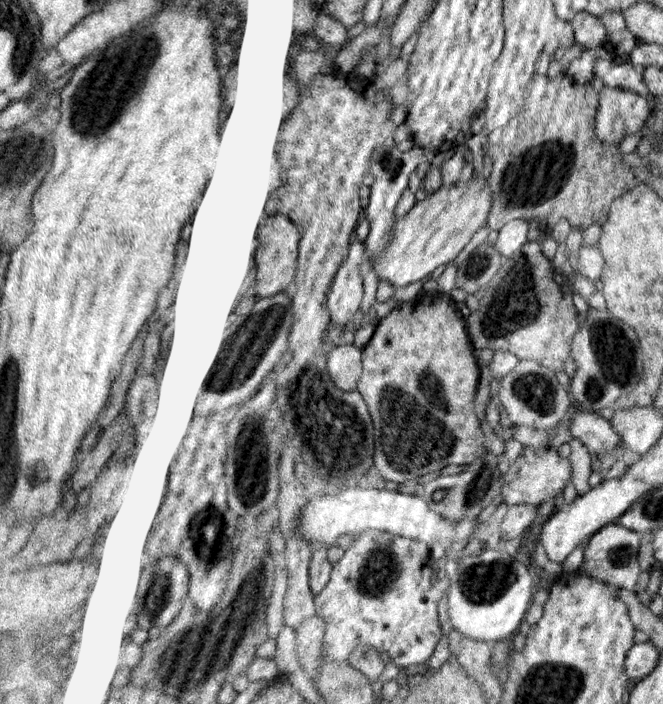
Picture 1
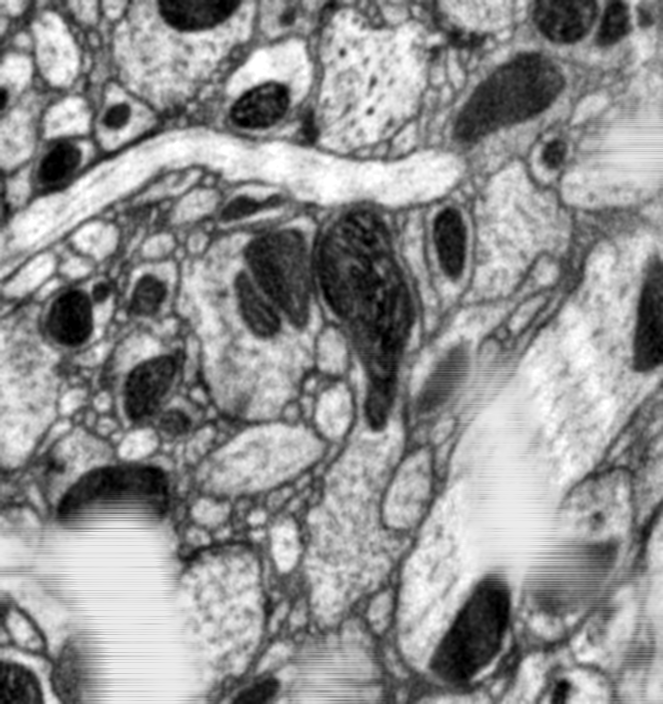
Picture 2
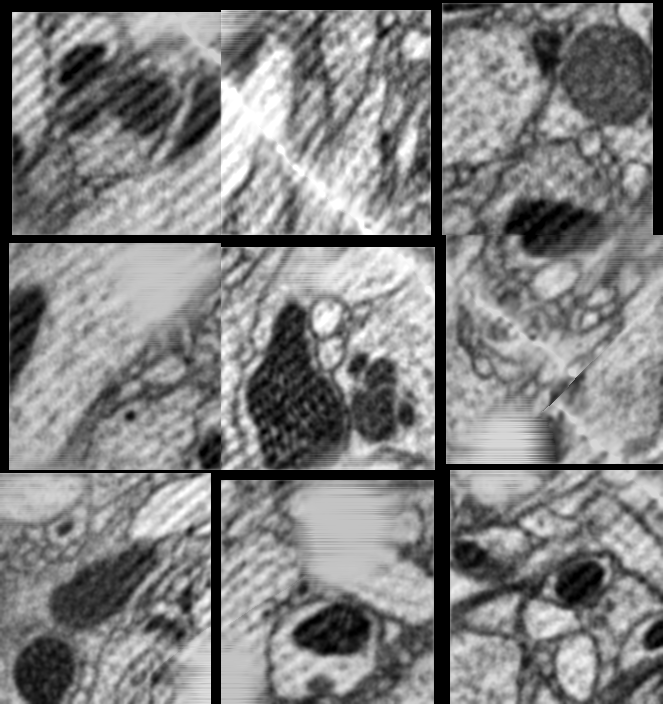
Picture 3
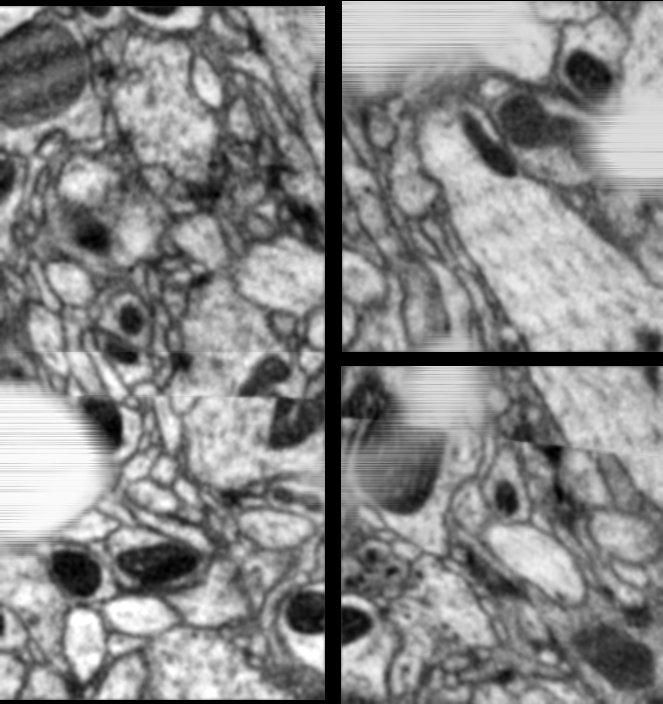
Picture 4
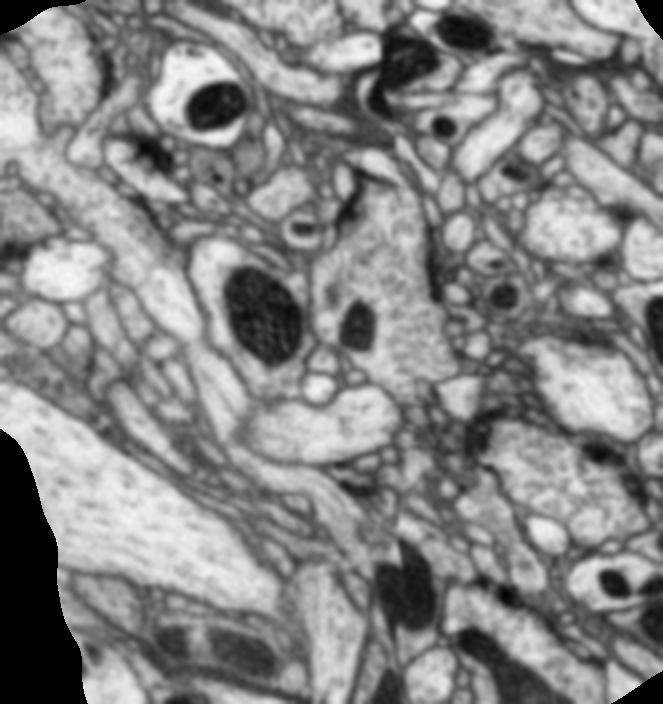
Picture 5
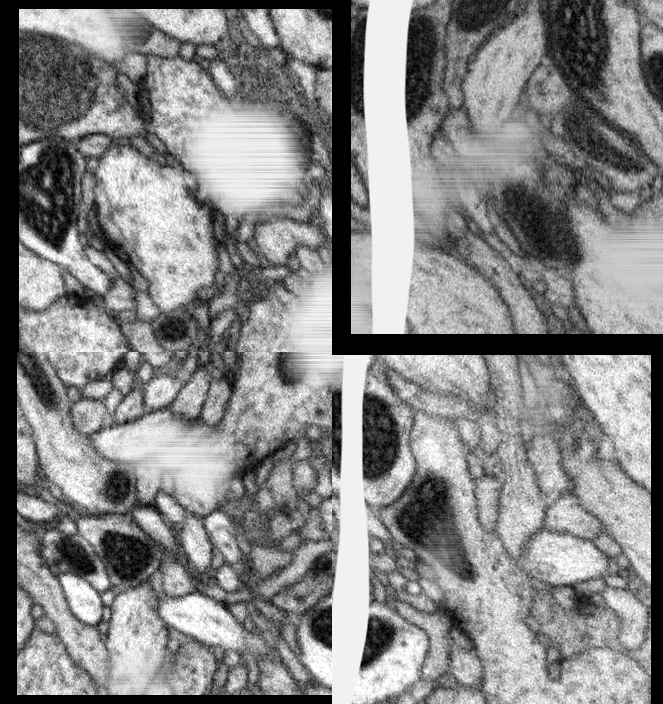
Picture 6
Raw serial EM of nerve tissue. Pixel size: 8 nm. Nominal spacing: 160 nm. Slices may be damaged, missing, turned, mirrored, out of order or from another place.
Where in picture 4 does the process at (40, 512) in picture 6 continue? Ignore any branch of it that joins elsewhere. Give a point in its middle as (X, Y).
(91, 526)

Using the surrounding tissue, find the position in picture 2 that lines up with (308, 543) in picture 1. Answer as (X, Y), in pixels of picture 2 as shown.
(408, 164)

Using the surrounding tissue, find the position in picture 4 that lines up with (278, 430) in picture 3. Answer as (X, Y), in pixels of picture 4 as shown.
(422, 464)

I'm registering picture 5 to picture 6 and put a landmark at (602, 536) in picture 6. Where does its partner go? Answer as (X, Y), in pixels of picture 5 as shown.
(11, 314)

